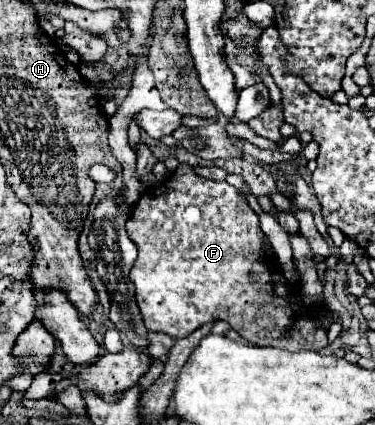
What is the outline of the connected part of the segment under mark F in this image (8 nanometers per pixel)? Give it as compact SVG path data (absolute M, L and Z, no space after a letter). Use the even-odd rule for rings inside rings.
M179 165L165 183L141 195L141 199L133 205L127 229L131 241L139 249L139 257L131 269L131 281L135 283L137 305L149 331L163 331L177 339L187 337L213 319L223 319L253 345L273 345L287 351L317 351L329 345L327 327L333 321L339 321L339 317L329 313L329 319L323 319L323 313L313 313L311 319L311 313L299 301L299 285L293 285L291 291L291 287L285 285L283 275L277 271L275 277L275 273L267 267L259 217L239 189L227 185L225 181L203 179L193 171L193 167Z

